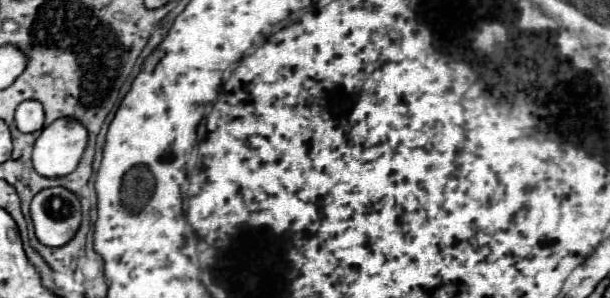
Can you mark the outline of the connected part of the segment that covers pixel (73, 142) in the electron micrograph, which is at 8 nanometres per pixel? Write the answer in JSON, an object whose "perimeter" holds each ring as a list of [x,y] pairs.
{"perimeter":[[[59,118],[47,128],[33,148],[33,166],[41,176],[57,178],[71,174],[87,146],[87,128],[79,120]]]}

